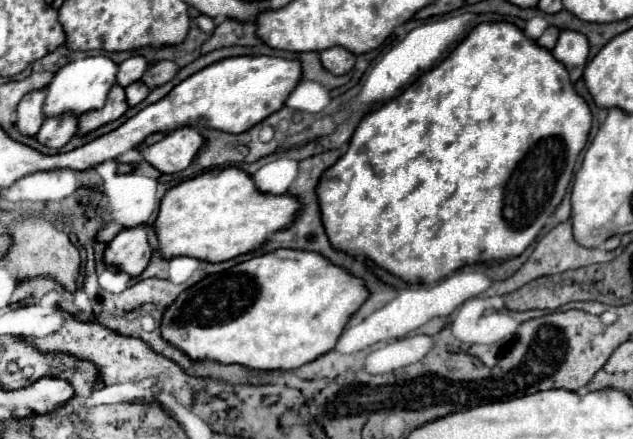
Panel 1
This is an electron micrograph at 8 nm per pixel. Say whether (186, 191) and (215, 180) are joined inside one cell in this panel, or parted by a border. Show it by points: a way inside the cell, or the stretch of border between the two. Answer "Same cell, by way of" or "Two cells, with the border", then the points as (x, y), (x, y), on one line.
Same cell, by way of (197, 193)

